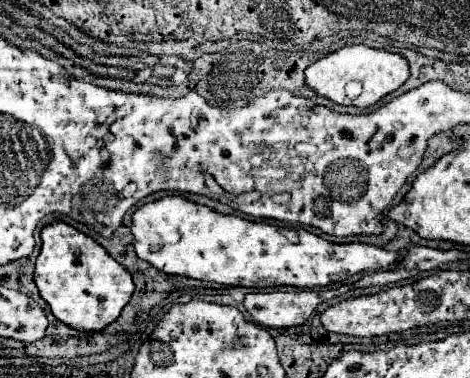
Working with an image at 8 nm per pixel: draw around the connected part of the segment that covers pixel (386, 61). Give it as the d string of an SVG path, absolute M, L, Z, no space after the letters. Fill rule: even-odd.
M350 44L310 64L306 68L306 86L314 88L320 96L330 98L336 104L344 106L352 104L358 108L368 108L388 92L398 90L408 80L408 76L410 76L410 66L404 56L386 50L368 48L364 44ZM354 84L360 86L360 90L352 90L350 86Z

